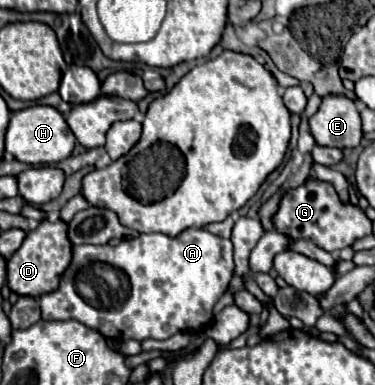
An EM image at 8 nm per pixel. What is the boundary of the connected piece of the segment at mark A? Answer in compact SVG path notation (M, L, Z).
M186 229L178 237L168 237L164 233L148 233L138 235L136 239L124 239L116 247L76 245L72 253L72 263L64 271L60 287L40 297L42 319L76 319L90 329L102 331L104 337L114 341L168 339L178 331L202 331L212 321L212 309L234 275L232 241L212 235L206 229Z

